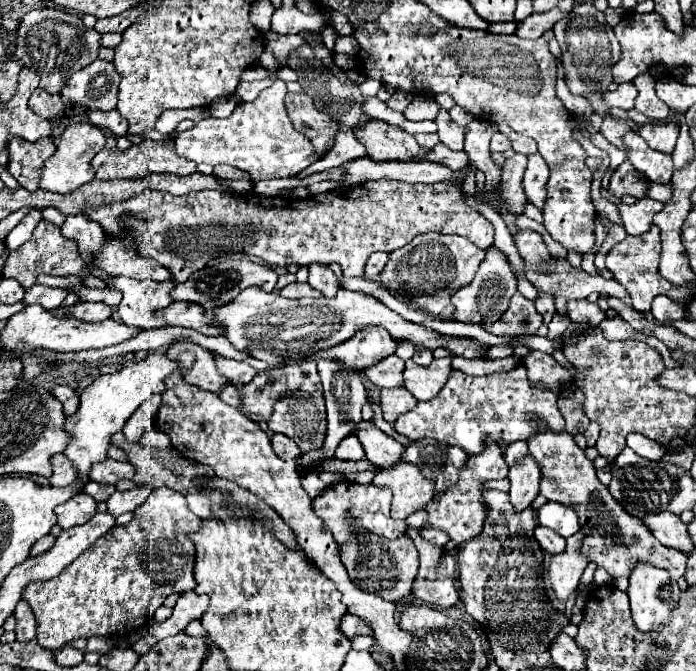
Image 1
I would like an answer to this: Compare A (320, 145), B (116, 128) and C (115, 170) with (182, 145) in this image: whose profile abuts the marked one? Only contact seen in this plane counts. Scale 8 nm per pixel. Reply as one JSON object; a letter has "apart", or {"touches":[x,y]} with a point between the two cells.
{"A":{"touches":[297,130]},"B":"apart","C":{"touches":[180,156]}}

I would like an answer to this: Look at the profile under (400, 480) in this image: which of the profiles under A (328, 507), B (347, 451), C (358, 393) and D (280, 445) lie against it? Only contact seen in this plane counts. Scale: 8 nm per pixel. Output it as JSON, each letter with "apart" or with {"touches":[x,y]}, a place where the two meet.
{"A":{"touches":[390,503]},"B":"apart","C":"apart","D":"apart"}

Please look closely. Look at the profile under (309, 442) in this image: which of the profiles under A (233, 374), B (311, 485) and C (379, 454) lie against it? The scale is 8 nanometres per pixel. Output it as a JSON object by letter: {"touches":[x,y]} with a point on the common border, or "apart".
{"A":"apart","B":"apart","C":"apart"}

